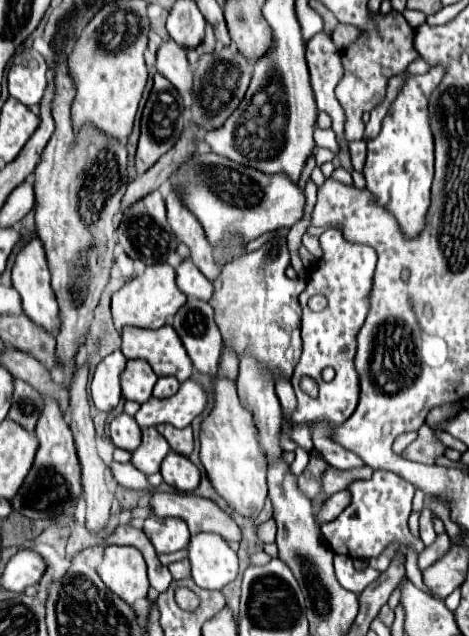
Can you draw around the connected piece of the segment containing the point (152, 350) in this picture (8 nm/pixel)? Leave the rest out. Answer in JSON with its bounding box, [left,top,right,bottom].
[121,325,191,383]

